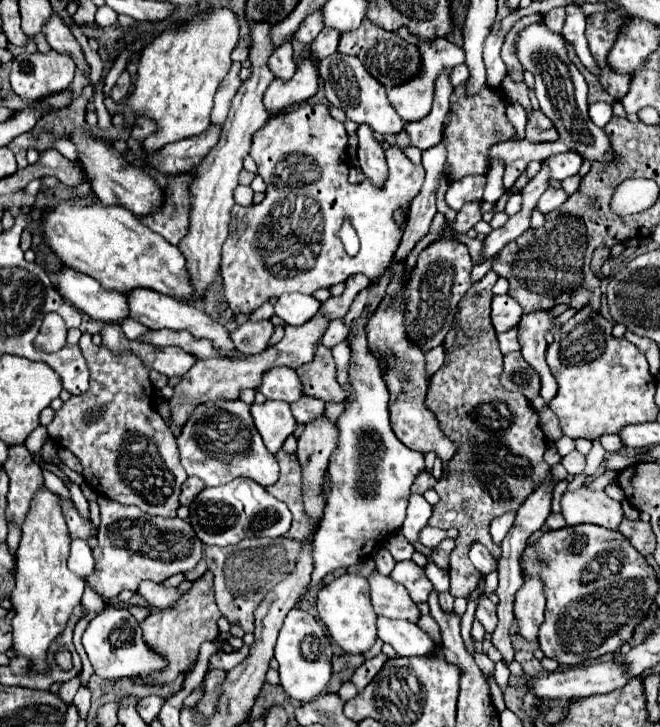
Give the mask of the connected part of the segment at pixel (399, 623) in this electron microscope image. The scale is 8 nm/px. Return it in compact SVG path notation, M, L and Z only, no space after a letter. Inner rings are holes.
M377 616L377 636L391 644L397 656L425 656L433 652L435 642L413 622Z

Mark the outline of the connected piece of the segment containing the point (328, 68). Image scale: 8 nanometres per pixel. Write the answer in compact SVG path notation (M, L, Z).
M335 52L327 58L321 58L319 76L323 80L327 100L333 106L341 108L349 120L353 120L357 124L371 124L371 128L379 134L395 134L395 132L403 130L405 122L397 116L395 108L389 104L385 86L365 70L365 66L361 64L361 60L357 56L345 56L341 52Z

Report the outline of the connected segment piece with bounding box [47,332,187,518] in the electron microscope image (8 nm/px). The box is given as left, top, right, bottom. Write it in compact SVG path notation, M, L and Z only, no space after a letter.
M87 332L81 336L79 348L91 372L89 390L79 396L71 396L61 406L61 410L55 412L53 422L47 426L49 436L53 442L71 450L81 460L83 476L97 494L103 494L121 504L133 504L149 516L177 516L179 492L187 480L187 474L181 468L171 428L163 422L159 412L155 412L155 388L149 378L149 370L141 364L141 360L135 360L135 356L113 356L105 346L95 346L91 342L91 334Z

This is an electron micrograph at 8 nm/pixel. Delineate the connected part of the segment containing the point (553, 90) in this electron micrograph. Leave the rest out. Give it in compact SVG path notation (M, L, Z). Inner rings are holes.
M543 24L527 26L517 40L517 56L525 70L535 74L535 94L541 106L541 112L555 124L559 138L567 148L579 152L587 160L609 162L613 160L613 150L609 146L607 134L597 128L587 114L587 82L579 68L569 60L565 40L559 34L553 34Z

